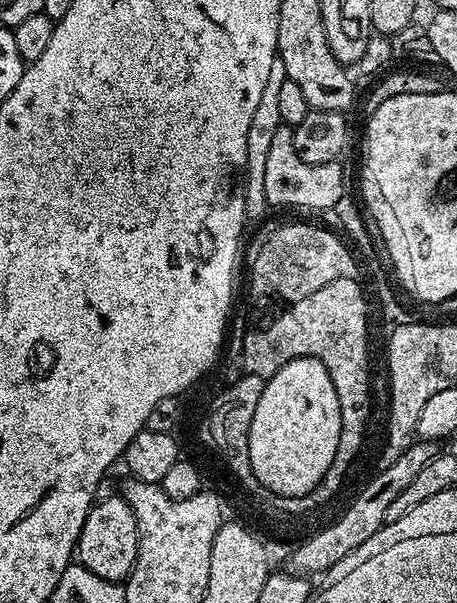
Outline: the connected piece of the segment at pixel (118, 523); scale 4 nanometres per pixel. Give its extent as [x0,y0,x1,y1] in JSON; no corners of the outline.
[76,495,138,583]

